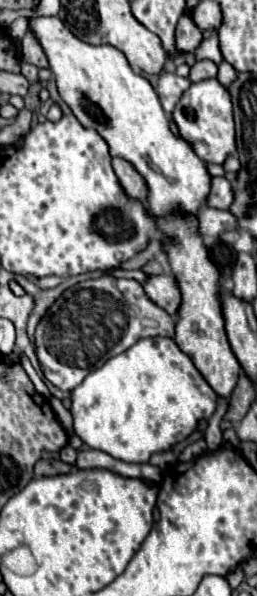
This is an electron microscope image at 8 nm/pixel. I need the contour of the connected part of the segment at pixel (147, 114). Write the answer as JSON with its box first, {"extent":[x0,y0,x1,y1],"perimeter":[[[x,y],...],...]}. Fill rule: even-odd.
{"extent":[28,17,240,397],"perimeter":[[[30,17],[28,29],[42,45],[50,69],[56,75],[60,97],[68,103],[76,119],[84,127],[96,129],[106,139],[110,153],[130,161],[144,177],[150,189],[148,209],[158,217],[160,233],[156,237],[164,241],[164,251],[170,257],[172,273],[182,291],[182,307],[176,319],[174,341],[186,355],[190,355],[208,385],[218,395],[228,397],[236,387],[240,363],[232,353],[224,331],[224,319],[218,303],[220,275],[212,261],[208,261],[194,217],[210,191],[210,175],[204,161],[184,139],[172,135],[156,91],[142,75],[132,71],[122,51],[112,45],[96,47],[80,41],[58,17]]]}

